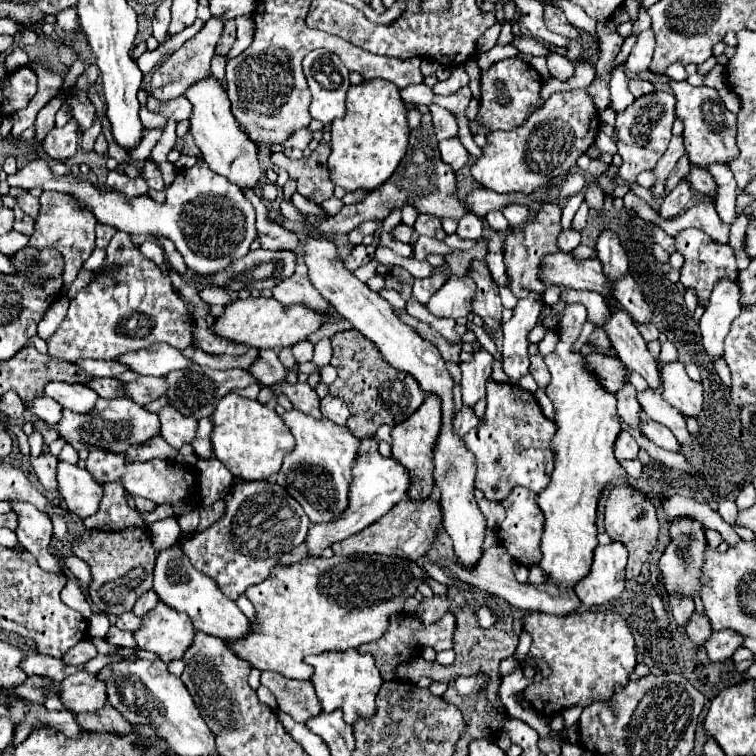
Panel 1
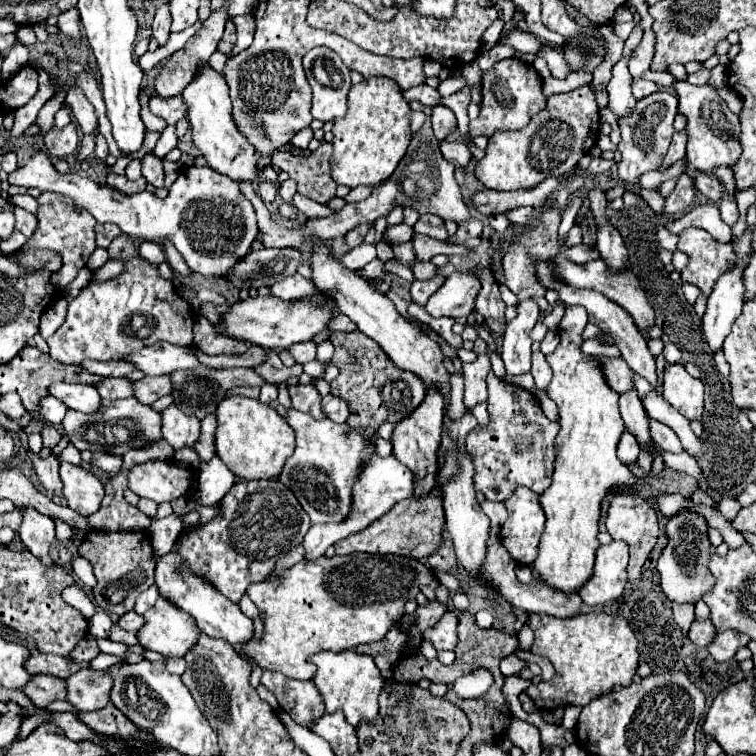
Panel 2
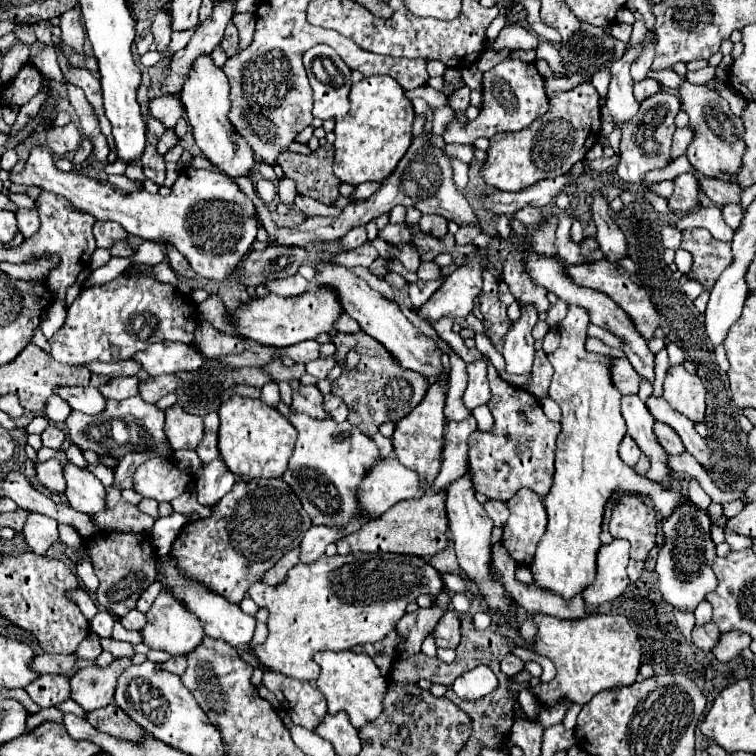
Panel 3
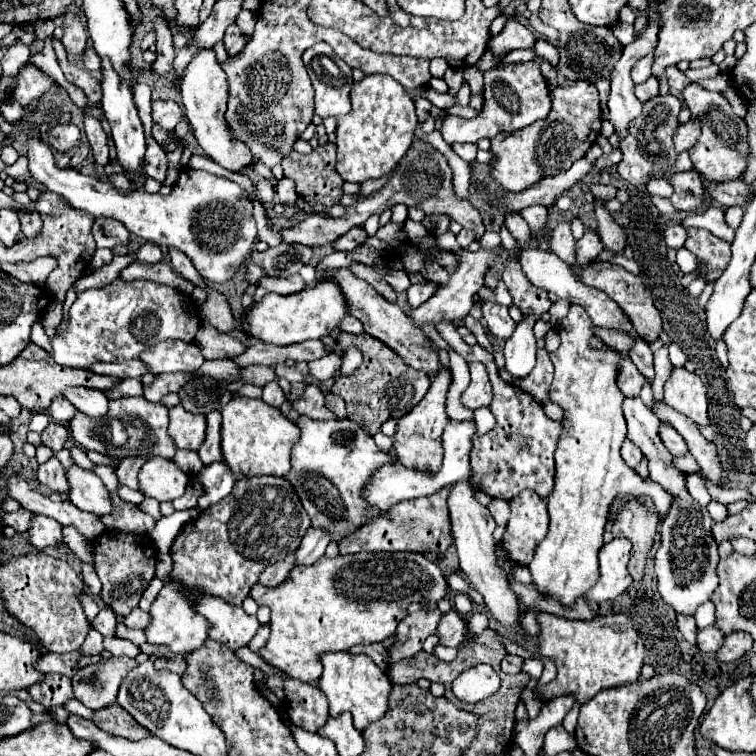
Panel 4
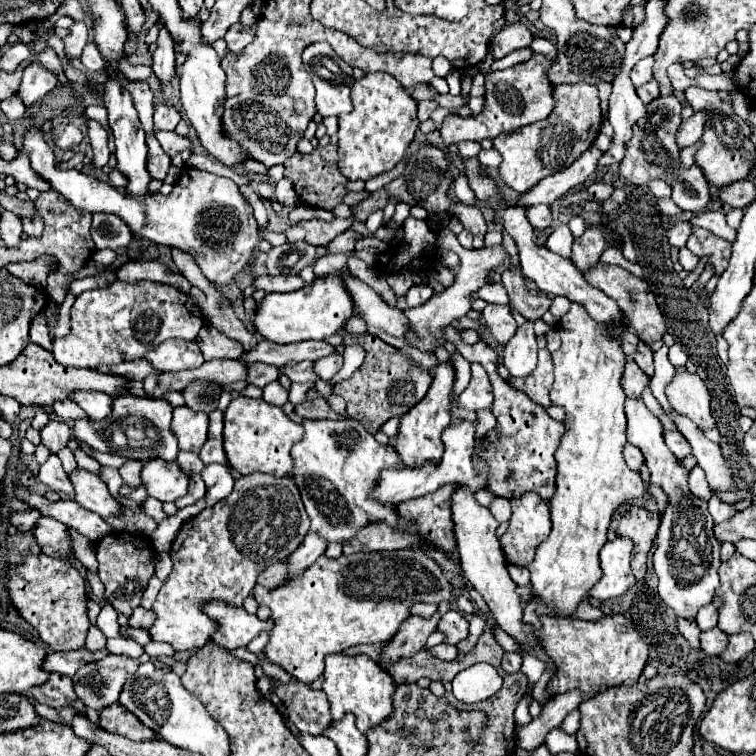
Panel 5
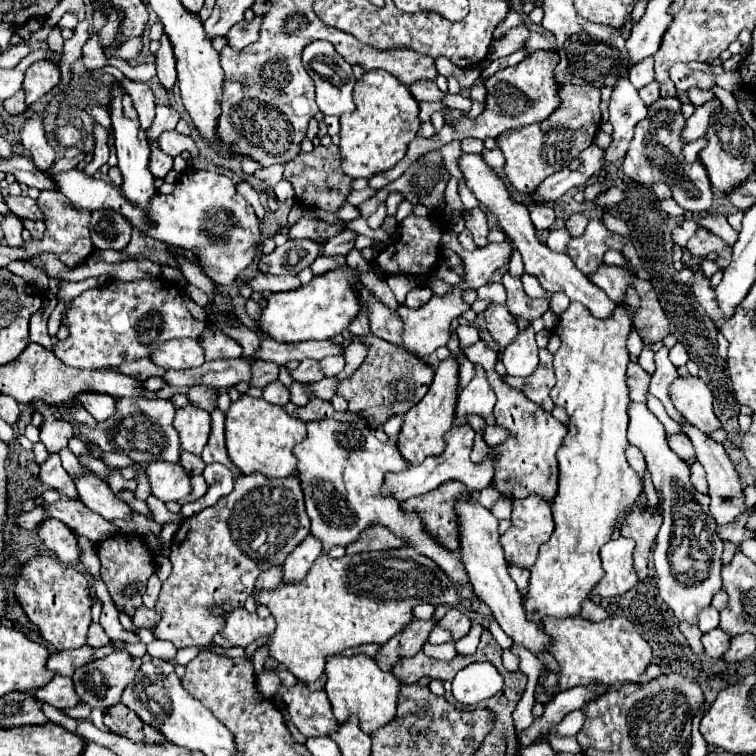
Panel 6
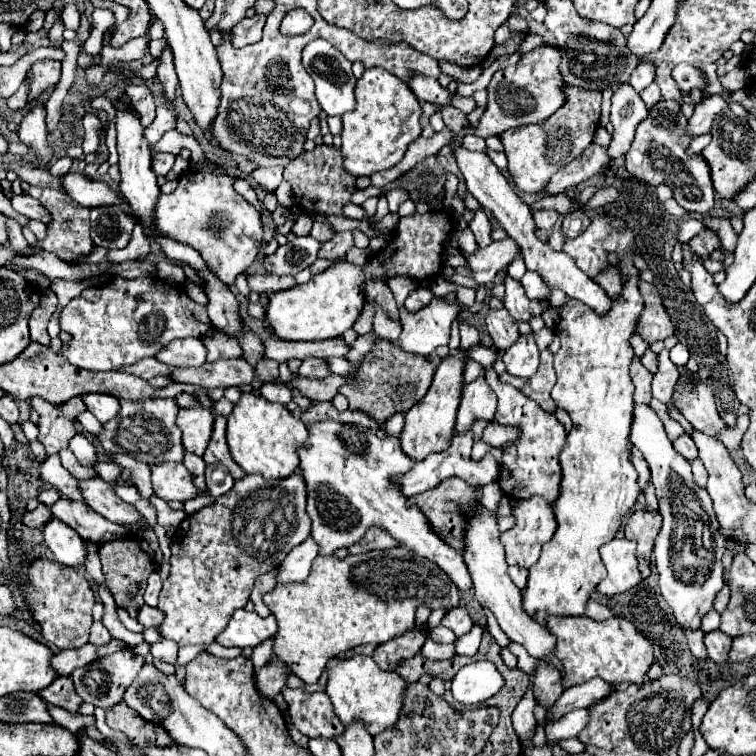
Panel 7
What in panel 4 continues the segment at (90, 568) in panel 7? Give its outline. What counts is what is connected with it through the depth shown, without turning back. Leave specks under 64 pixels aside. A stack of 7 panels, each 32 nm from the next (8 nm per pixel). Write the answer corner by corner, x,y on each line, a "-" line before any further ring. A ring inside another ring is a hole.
62,526
62,540
64,544
86,564
92,562
92,552
90,552
90,542
86,538
82,538
74,528

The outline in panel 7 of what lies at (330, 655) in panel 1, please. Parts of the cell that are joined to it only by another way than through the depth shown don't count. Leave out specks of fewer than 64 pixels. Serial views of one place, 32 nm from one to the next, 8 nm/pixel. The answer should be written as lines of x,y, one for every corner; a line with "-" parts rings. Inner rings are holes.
352,656
346,660
332,658
330,664
326,664
326,670
328,670
326,694
332,700
334,714
338,714
344,726
358,718
364,724
364,728
374,736
398,722
406,682
396,672
380,670
370,656

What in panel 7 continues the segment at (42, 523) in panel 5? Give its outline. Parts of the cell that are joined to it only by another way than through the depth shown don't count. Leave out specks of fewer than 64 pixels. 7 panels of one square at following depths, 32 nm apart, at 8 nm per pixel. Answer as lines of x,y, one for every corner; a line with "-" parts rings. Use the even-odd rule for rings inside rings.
56,518
46,522
46,528
42,530
42,538
44,538
46,546
52,550
52,554
56,556
56,562
60,562
64,566
74,566
74,568
80,568
84,564
86,544
64,522
60,522

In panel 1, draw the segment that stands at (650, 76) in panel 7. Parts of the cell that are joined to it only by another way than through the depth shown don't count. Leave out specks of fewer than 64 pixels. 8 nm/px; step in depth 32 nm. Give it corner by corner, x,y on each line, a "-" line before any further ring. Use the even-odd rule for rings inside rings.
644,30
638,34
638,40
636,40
636,44
634,44
634,48
626,60
626,66
632,72
642,72
650,66
652,54
654,54
654,32

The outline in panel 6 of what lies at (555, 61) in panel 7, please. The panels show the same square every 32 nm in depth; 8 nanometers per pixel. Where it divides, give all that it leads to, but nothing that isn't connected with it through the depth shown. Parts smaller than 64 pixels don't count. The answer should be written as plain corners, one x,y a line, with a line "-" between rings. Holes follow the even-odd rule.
532,52
526,60
522,60
516,66
498,70
496,74
492,74
486,80
486,108
484,112
470,120
470,118
462,118
460,122
444,122
444,128
434,136
434,138
416,138
404,160
398,162
398,166
394,166
392,170
386,170
386,174
376,174
374,178
368,180
368,186
374,190
380,190
382,186
386,186
390,180
398,178
424,150
434,150
434,148
442,148
444,144
452,142
452,140
464,140
464,138
478,138
478,140
486,140
486,138
496,138
506,130
514,130
532,122
542,122
544,118
548,118
560,104
558,98
558,84
554,82
554,66
558,64
558,54
556,52

